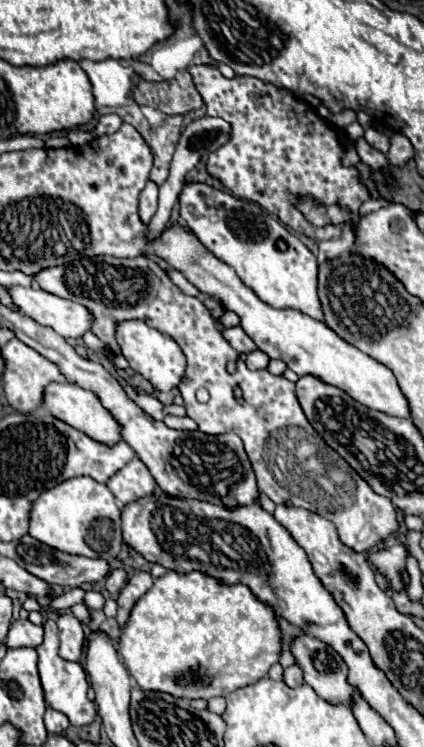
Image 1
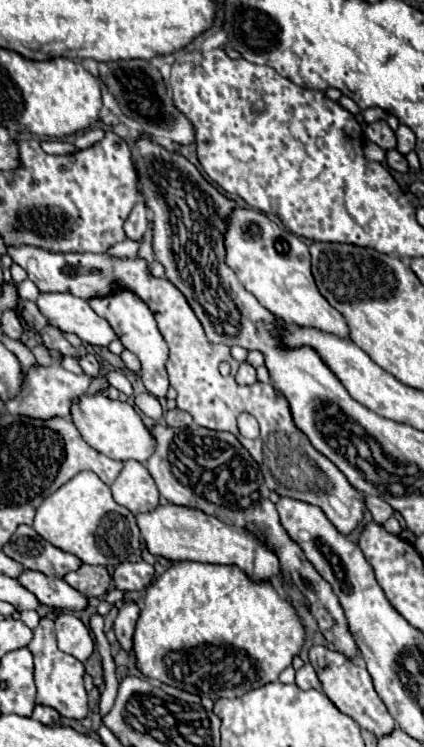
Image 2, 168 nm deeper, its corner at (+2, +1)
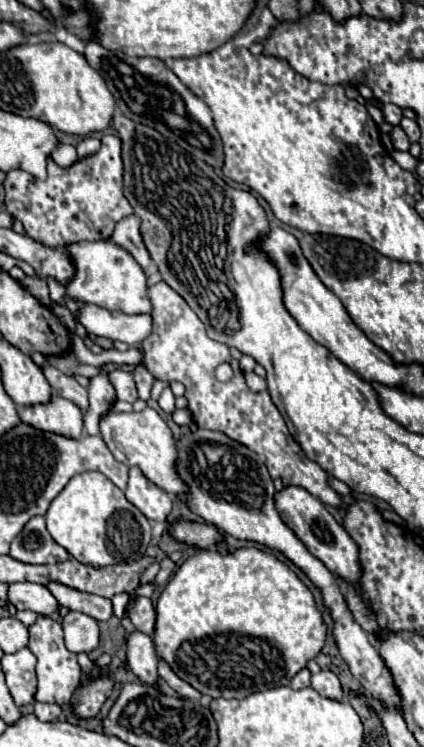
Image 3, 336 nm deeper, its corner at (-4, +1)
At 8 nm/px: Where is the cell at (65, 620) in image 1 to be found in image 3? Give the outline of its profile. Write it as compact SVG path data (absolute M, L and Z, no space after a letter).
M68 612L64 616L64 638L70 652L90 652L98 646L98 622L82 612Z

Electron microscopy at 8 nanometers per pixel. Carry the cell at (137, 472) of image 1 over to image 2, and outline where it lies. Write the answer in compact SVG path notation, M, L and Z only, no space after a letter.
M126 460L124 470L110 484L112 496L130 512L150 512L158 506L158 488L146 466L138 460Z

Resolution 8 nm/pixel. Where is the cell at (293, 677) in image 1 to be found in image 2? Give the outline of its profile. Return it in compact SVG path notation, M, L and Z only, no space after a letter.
M304 664L300 670L296 670L296 686L300 690L320 690L320 684L318 684L318 676L314 672L314 668L310 664Z

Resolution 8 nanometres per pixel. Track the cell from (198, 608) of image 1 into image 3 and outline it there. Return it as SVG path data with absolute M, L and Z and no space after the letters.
M256 546L232 552L198 550L176 570L156 604L154 642L158 656L200 694L212 698L242 700L258 690L288 686L294 674L320 654L326 634L328 628L312 590L284 562Z

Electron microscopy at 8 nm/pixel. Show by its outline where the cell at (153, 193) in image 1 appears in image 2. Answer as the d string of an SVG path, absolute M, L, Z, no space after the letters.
M138 202L132 212L130 218L126 220L126 236L130 240L140 240L144 236L148 228L148 206L144 202Z

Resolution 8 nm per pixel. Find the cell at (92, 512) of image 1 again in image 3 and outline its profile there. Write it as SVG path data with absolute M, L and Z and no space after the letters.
M84 472L74 476L52 500L46 512L46 526L52 538L66 548L72 558L94 568L142 558L152 538L150 520L100 472Z

